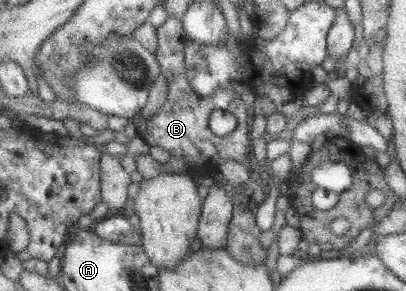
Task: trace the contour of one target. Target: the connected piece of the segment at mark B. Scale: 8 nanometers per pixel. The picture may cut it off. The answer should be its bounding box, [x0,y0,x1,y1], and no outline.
[134,16,252,182]

